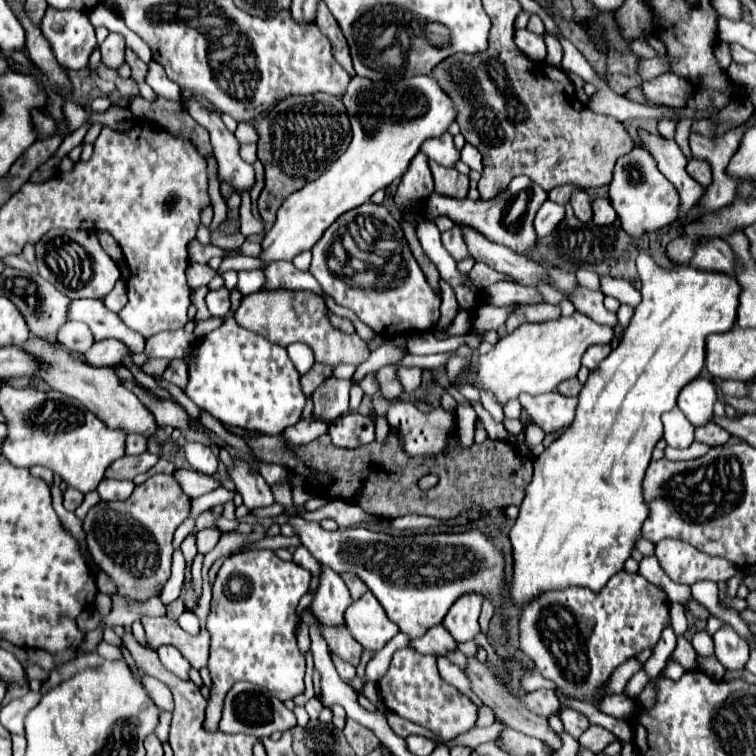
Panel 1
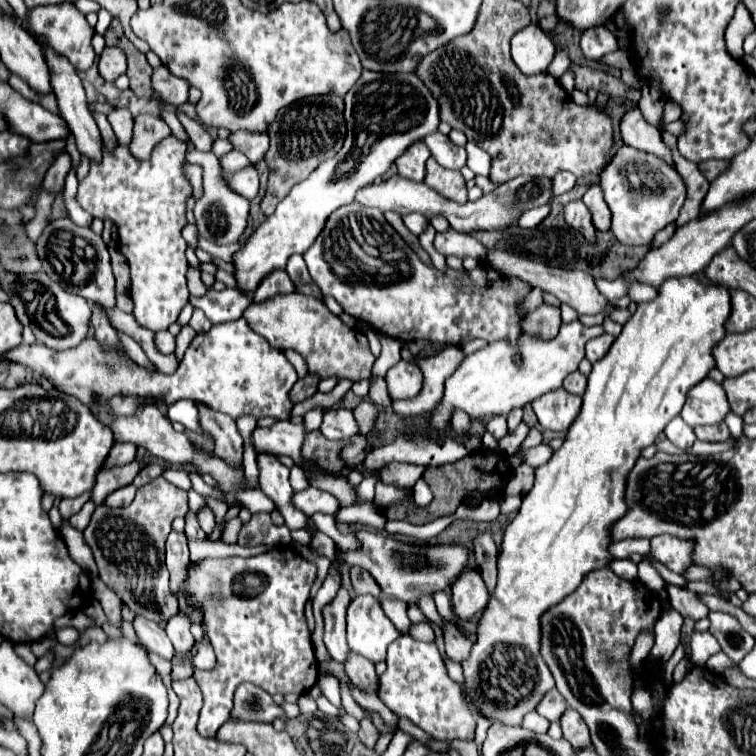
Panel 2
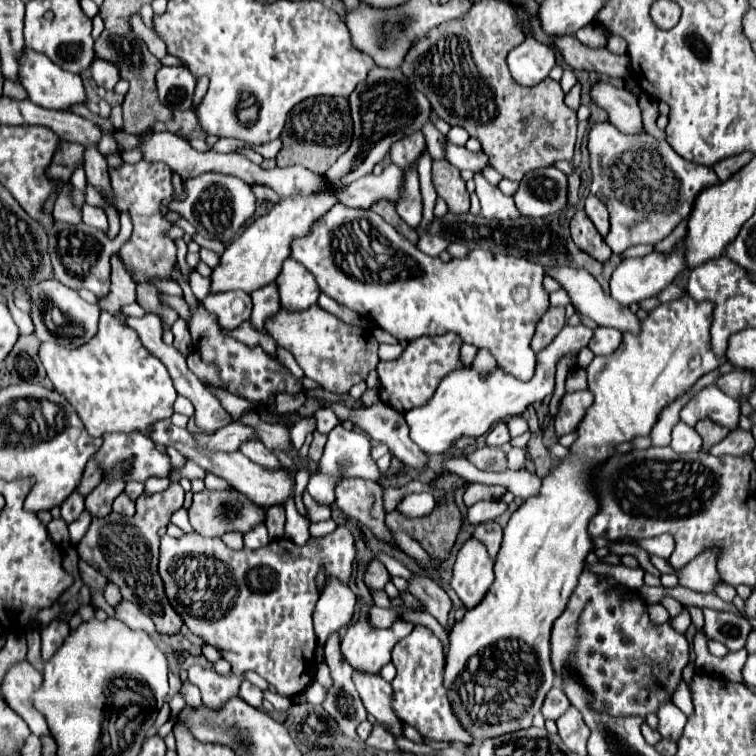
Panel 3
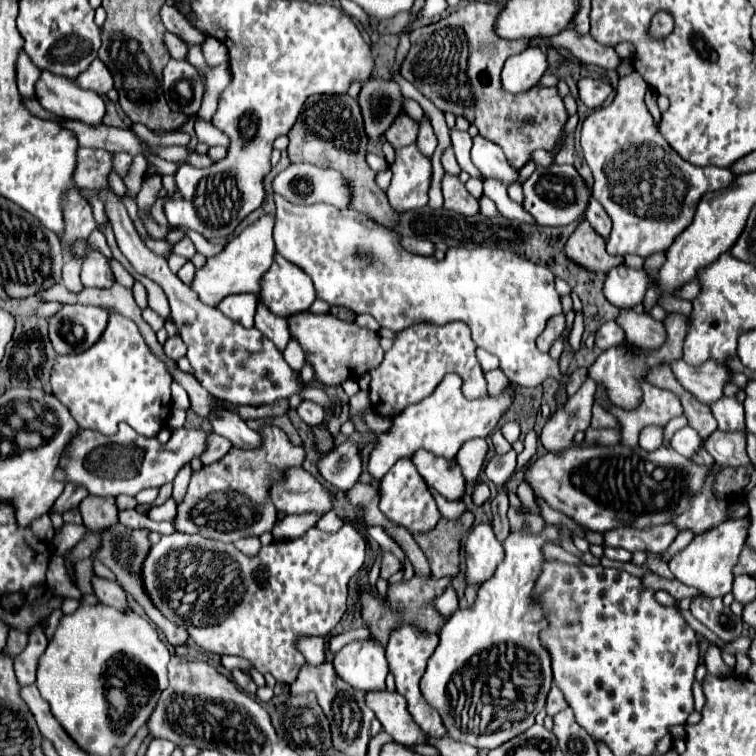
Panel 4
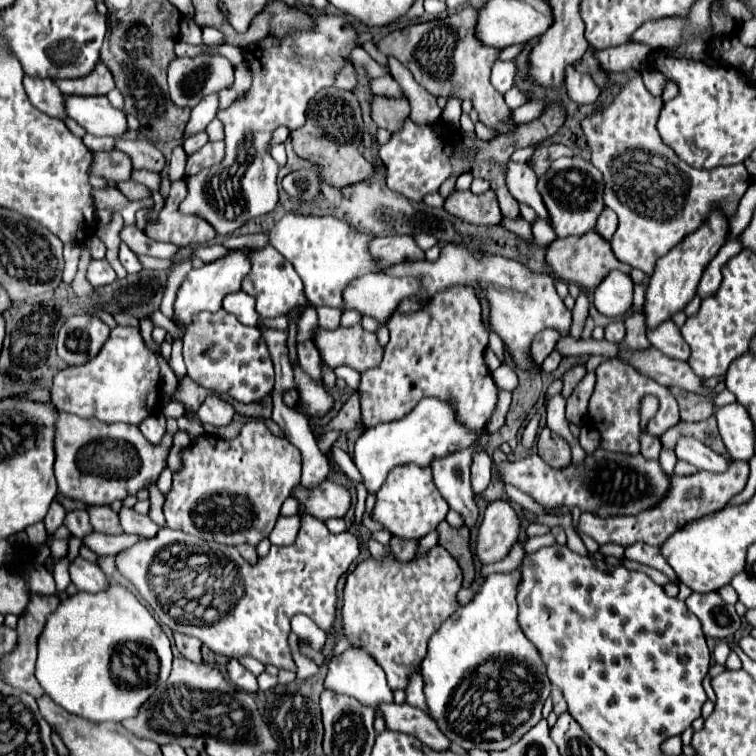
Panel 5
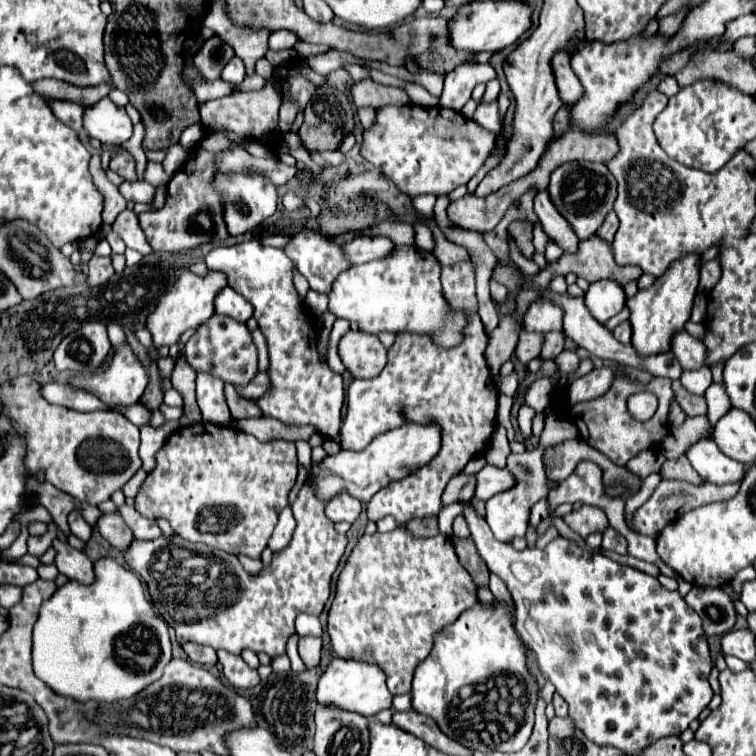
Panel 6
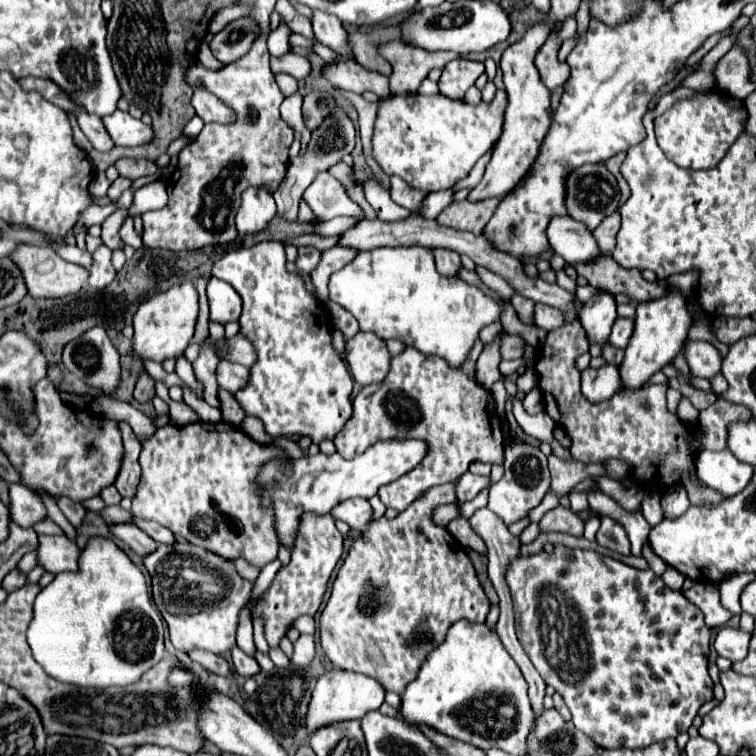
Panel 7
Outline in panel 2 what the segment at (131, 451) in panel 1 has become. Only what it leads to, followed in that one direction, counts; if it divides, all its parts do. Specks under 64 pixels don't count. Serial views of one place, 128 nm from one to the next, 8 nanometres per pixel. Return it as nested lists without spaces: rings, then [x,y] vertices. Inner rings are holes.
[[[114,444],[110,454],[104,460],[104,468],[112,468],[112,466],[122,466],[132,462],[136,456],[136,446],[134,444]]]

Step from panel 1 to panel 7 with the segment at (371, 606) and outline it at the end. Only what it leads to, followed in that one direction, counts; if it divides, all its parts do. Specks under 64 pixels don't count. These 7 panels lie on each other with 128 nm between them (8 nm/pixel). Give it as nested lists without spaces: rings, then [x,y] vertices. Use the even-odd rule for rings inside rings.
[[[330,670],[328,674],[320,676],[316,682],[316,688],[312,692],[312,700],[308,704],[306,730],[308,730],[308,734],[314,734],[316,730],[320,730],[328,724],[362,718],[364,712],[380,708],[382,702],[384,702],[384,688],[374,678],[370,678],[366,674],[356,674],[356,672]]]

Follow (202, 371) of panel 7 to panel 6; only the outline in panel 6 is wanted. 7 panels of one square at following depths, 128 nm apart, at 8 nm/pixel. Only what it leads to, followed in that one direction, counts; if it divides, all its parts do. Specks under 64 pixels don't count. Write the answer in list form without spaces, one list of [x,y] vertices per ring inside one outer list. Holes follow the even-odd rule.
[[[208,372],[196,374],[196,402],[206,422],[232,420],[228,404],[224,400],[224,382],[218,376],[212,376]]]

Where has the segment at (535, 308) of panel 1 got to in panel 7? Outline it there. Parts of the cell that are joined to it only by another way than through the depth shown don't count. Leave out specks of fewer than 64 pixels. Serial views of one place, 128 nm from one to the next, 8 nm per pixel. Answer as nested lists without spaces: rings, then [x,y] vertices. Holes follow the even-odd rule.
[[[502,336],[500,340],[500,356],[502,360],[516,360],[524,352],[524,340],[520,336]]]

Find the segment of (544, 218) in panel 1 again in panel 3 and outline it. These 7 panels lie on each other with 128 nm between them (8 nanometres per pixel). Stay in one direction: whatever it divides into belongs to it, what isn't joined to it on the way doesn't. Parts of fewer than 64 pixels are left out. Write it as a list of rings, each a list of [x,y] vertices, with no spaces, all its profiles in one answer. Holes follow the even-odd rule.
[[[480,172],[474,174],[474,182],[476,182],[476,194],[480,198],[482,214],[486,218],[514,220],[520,216],[518,208],[514,206],[514,200],[510,196],[504,196],[496,186],[490,186]]]

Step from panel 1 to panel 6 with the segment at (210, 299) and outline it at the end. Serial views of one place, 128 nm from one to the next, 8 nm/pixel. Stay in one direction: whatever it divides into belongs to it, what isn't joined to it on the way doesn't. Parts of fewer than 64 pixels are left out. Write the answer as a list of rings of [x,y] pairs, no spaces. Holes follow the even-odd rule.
[[[224,286],[214,300],[216,306],[216,314],[222,316],[230,316],[238,322],[246,322],[252,316],[252,306],[248,304],[248,300],[244,300],[238,292],[234,292],[230,286]]]

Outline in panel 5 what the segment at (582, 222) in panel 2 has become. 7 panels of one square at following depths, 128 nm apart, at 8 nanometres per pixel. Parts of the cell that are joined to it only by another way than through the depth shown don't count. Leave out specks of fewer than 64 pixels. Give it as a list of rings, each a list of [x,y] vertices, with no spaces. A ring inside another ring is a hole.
[[[586,232],[584,236],[566,236],[558,238],[548,250],[546,250],[546,266],[552,270],[554,280],[564,282],[576,282],[582,288],[596,288],[612,270],[620,270],[624,274],[630,274],[632,268],[628,264],[622,264],[616,260],[610,242],[600,238],[598,232]]]

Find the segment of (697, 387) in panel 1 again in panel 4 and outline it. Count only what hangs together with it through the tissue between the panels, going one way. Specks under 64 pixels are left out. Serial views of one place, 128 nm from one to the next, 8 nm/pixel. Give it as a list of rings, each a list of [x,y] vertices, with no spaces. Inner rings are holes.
[[[722,396],[710,408],[712,408],[712,414],[722,432],[744,432],[746,430],[744,406],[740,402],[736,402],[736,398]],[[678,416],[678,418],[670,420],[670,422],[664,426],[664,446],[666,446],[666,448],[668,448],[668,442],[670,442],[672,434],[674,434],[676,430],[680,430],[682,426],[686,426],[686,418],[684,418],[684,416]]]

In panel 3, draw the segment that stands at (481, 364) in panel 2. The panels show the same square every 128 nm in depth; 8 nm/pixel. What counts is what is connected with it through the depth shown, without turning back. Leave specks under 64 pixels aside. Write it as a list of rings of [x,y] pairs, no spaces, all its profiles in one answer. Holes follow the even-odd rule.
[[[564,326],[562,332],[552,340],[552,344],[548,344],[548,348],[538,352],[536,374],[528,382],[520,382],[514,376],[500,372],[500,368],[496,368],[486,380],[480,380],[478,372],[472,368],[450,372],[448,376],[444,376],[444,380],[440,382],[438,390],[434,392],[428,404],[406,412],[412,442],[416,442],[426,454],[444,454],[462,436],[478,438],[486,434],[496,422],[522,414],[526,406],[540,402],[554,392],[554,372],[556,372],[558,358],[570,352],[578,354],[578,350],[586,346],[590,338],[592,338],[592,330],[586,326]]]

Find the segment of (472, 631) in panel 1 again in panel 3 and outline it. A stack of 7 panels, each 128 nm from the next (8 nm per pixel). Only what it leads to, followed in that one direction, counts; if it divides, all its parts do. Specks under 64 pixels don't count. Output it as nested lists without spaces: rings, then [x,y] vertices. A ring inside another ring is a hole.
[[[478,538],[466,540],[456,556],[454,576],[450,582],[452,590],[468,608],[474,608],[484,598],[492,582],[494,558],[488,554],[486,544]]]

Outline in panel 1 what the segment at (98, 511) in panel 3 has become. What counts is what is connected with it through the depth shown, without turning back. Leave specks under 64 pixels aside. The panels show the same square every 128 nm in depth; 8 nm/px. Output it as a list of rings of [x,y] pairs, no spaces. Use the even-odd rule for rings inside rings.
[[[142,452],[140,456],[122,456],[106,470],[106,478],[116,480],[134,480],[134,476],[148,472],[158,462],[158,456],[152,452]]]

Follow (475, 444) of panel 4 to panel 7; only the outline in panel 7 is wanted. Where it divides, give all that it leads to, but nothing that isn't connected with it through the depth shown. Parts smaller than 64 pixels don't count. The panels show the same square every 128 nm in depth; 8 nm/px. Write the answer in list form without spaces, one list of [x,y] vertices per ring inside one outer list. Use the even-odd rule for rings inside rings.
[[[452,484],[432,486],[394,520],[382,516],[370,524],[370,528],[352,544],[334,580],[332,596],[320,616],[320,644],[334,668],[362,672],[378,680],[384,690],[402,694],[418,676],[426,656],[444,642],[446,632],[454,622],[462,618],[476,624],[486,622],[490,600],[478,582],[470,556],[446,528],[440,528],[432,520],[432,510],[436,506],[454,500]]]

